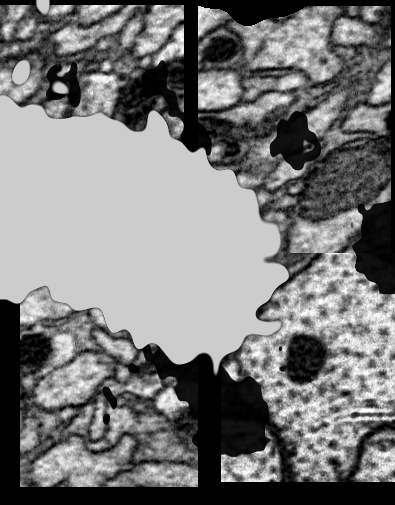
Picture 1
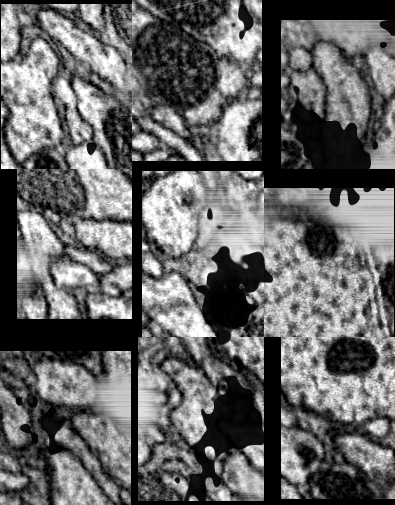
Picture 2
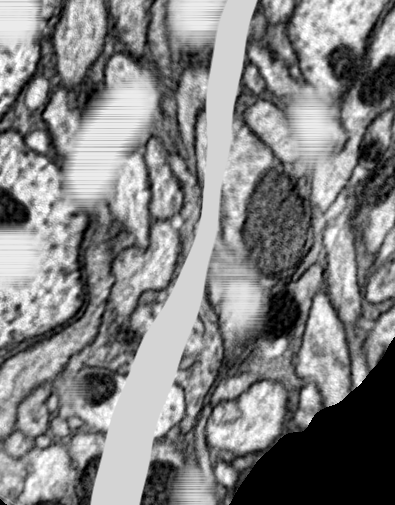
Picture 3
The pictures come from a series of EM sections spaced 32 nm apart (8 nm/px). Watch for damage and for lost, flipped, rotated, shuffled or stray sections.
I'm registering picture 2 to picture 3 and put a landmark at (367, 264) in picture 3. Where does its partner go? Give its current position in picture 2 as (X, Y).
(66, 62)

